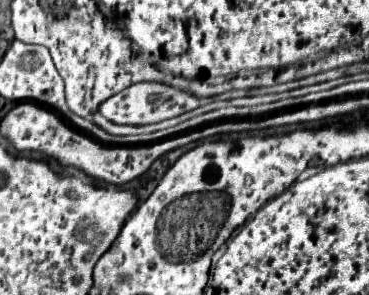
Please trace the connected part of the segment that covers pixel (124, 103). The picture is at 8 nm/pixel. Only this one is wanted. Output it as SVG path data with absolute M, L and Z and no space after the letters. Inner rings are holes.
M143 81L137 85L127 87L125 91L113 95L111 99L107 99L99 111L101 115L105 115L109 121L119 123L119 125L147 125L147 123L157 123L163 119L171 119L177 117L185 111L191 111L199 105L205 105L211 99L201 99L195 95L189 95L187 91L181 91L177 87L169 87L165 83L157 83L157 81Z

